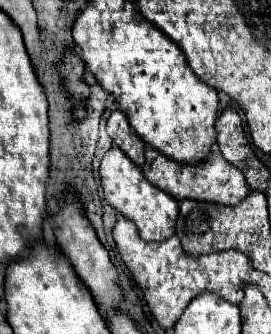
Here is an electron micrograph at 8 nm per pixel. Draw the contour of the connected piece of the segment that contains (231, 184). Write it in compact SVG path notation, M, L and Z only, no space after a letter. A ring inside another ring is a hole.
M147 148L145 150L143 176L153 186L157 186L159 190L163 190L165 194L173 196L175 200L199 200L199 202L235 206L249 194L249 188L245 184L243 172L239 172L239 168L235 170L235 166L227 164L227 160L223 160L223 156L217 152L217 148L213 148L211 156L203 164L197 164L197 166L179 164L179 162L163 156L161 152L157 152L153 148Z

